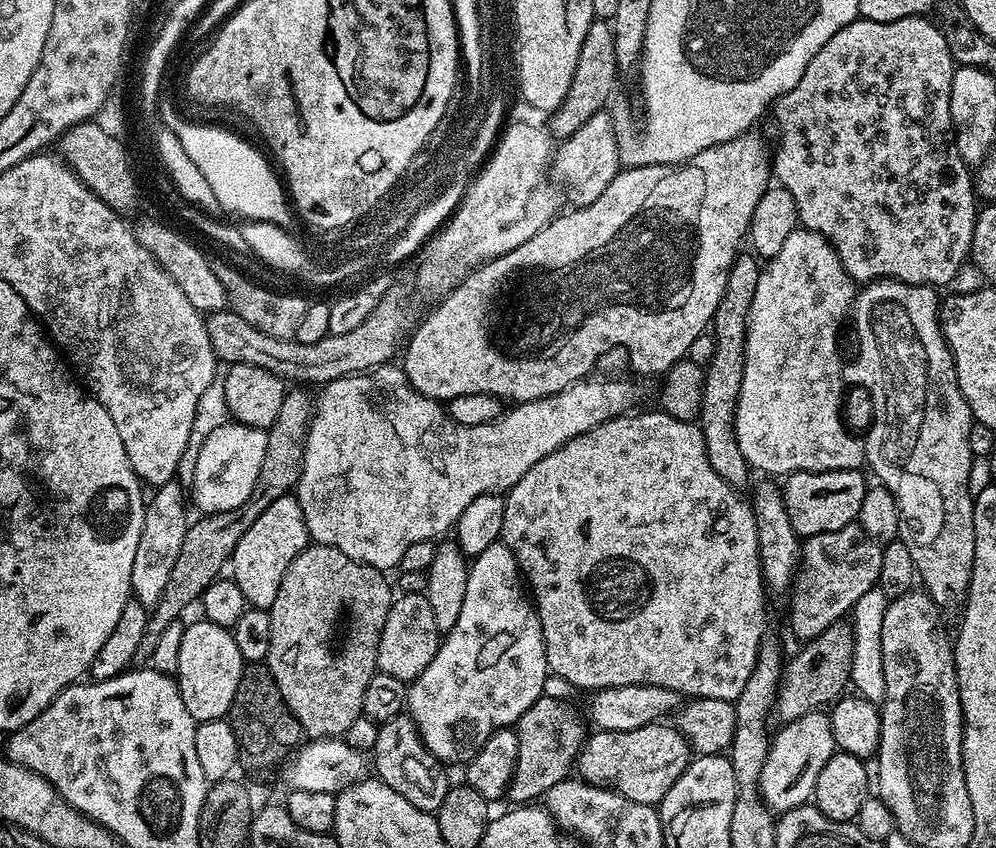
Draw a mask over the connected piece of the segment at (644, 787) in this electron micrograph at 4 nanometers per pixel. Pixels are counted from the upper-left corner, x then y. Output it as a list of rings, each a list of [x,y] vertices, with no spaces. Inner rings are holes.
[[[666,722],[647,724],[629,732],[605,732],[596,730],[585,739],[576,756],[574,772],[579,779],[599,788],[611,788],[613,792],[630,798],[630,802],[659,805],[666,790],[678,782],[690,762],[688,739],[679,727],[672,728]]]

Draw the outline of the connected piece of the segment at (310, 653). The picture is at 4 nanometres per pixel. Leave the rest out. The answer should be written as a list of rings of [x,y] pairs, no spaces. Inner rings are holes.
[[[315,542],[303,548],[298,558],[286,566],[286,574],[282,574],[278,598],[274,598],[271,608],[267,609],[270,646],[266,663],[305,737],[312,740],[343,737],[344,732],[350,730],[354,718],[364,711],[362,698],[370,678],[378,671],[376,647],[394,599],[394,588],[392,592],[384,576],[387,575],[379,568],[359,564],[334,546]]]

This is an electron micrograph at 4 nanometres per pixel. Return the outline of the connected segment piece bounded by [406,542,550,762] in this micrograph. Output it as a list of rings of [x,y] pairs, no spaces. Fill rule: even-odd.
[[[502,542],[486,546],[486,550],[482,550],[482,554],[478,554],[471,561],[468,569],[466,598],[462,602],[462,611],[458,614],[458,622],[454,622],[454,626],[441,639],[438,654],[434,654],[434,662],[430,662],[430,666],[426,666],[426,670],[422,670],[422,674],[417,680],[411,681],[406,705],[407,715],[412,717],[412,721],[416,724],[426,747],[442,762],[449,762],[448,760],[456,760],[459,756],[465,755],[464,757],[467,757],[469,754],[475,753],[481,741],[491,736],[493,732],[497,732],[505,726],[515,725],[516,721],[522,718],[522,714],[526,714],[526,710],[530,710],[530,706],[534,706],[534,702],[545,695],[544,683],[547,680],[550,680],[550,673],[546,662],[546,646],[542,638],[542,626],[536,613],[535,603],[530,599],[529,593],[522,583],[522,573],[518,562],[512,551]]]

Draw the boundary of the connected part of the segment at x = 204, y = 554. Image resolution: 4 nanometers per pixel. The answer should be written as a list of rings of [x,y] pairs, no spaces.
[[[292,386],[285,391],[282,398],[282,410],[278,410],[278,418],[266,429],[266,458],[262,458],[262,470],[258,470],[256,488],[246,498],[241,508],[201,515],[201,520],[193,519],[188,525],[188,533],[182,542],[182,550],[178,550],[178,562],[174,562],[174,571],[170,573],[170,582],[166,582],[166,590],[162,590],[162,598],[149,611],[146,628],[143,630],[142,642],[138,645],[135,663],[147,665],[152,659],[154,650],[160,641],[161,633],[170,622],[181,619],[183,608],[195,605],[203,596],[205,588],[212,585],[213,580],[225,571],[232,551],[238,546],[242,534],[248,527],[278,498],[289,495],[300,481],[300,471],[304,461],[304,443],[308,437],[308,426],[312,422],[314,396],[311,391],[300,386]]]

